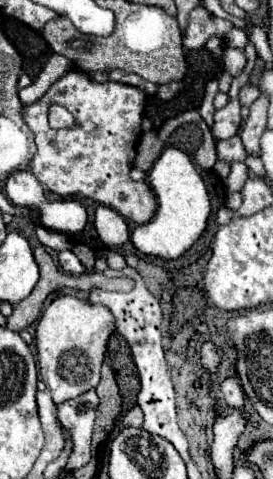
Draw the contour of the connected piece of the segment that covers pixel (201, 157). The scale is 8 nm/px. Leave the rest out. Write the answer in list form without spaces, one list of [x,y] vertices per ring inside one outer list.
[[[205,126],[205,144],[198,147],[194,156],[196,164],[200,168],[203,168],[203,170],[213,168],[215,162],[217,162],[217,156],[215,156],[215,142],[213,142],[213,138],[211,138],[207,126]]]

